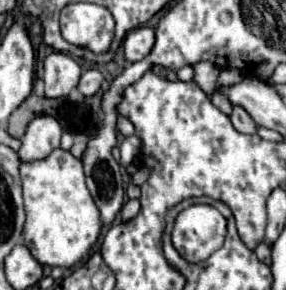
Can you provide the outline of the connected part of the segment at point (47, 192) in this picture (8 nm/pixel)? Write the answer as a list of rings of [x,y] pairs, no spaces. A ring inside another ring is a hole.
[[[55,148],[47,158],[39,162],[21,160],[19,170],[27,210],[27,222],[23,230],[25,246],[31,250],[31,256],[43,266],[75,266],[101,234],[99,210],[87,190],[83,162],[69,150]]]

